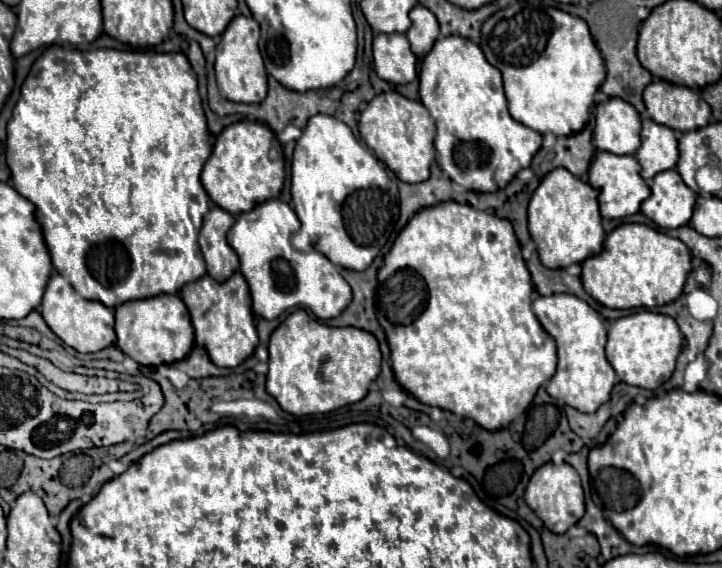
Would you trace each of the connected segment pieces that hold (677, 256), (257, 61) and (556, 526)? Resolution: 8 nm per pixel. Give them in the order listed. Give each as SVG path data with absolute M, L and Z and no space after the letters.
M623 223L613 229L599 255L581 263L581 281L585 291L609 309L637 309L657 307L675 301L691 275L689 247L671 235L655 231L639 223Z
M237 15L227 31L221 35L221 43L217 45L215 57L215 77L221 95L235 103L259 103L267 95L267 71L263 65L263 57L257 47L259 41L259 23L253 17Z
M545 463L543 467L539 467L527 485L525 501L541 517L545 527L553 533L565 533L585 513L585 495L583 495L581 479L569 463L563 463L563 465Z

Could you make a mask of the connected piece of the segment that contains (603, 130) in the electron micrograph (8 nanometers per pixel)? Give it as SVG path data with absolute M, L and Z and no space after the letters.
M613 97L595 107L595 121L593 143L597 151L633 155L641 145L641 119L633 105Z

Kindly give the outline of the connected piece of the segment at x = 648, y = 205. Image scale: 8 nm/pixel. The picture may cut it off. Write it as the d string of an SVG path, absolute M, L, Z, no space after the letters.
M675 169L659 173L651 181L651 197L643 201L641 211L663 229L687 225L693 215L697 195L681 181Z

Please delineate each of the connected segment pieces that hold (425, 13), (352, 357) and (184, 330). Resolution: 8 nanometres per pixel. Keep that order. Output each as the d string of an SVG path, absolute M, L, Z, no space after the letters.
M415 5L409 13L413 25L407 31L407 39L411 43L411 49L417 57L425 57L425 53L429 53L429 49L433 47L433 43L439 37L439 23L435 19L435 15L423 7L423 5Z
M305 309L291 313L271 335L269 341L269 373L267 373L267 393L275 397L283 411L291 415L311 415L311 413L329 413L339 407L361 401L367 395L371 381L379 375L381 351L377 339L355 327L329 327L313 319Z
M157 295L141 301L127 301L115 309L117 347L139 365L163 365L181 361L193 347L193 325L179 295Z

